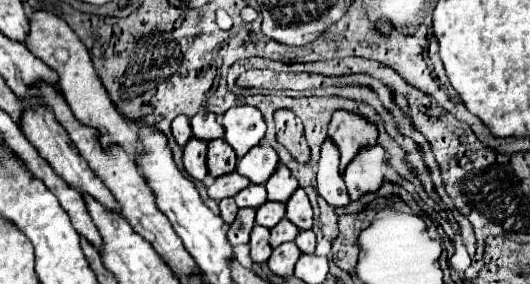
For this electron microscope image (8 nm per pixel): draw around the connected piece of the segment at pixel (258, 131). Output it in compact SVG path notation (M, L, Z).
M233 106L223 116L225 140L233 146L237 156L245 156L249 148L257 146L265 136L265 122L253 106Z

